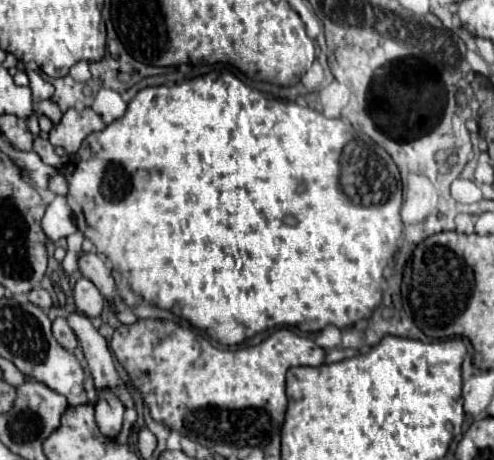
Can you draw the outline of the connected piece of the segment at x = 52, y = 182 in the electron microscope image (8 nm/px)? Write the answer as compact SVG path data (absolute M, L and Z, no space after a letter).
M61 173L49 177L49 189L55 193L55 195L65 195L67 193L67 181Z

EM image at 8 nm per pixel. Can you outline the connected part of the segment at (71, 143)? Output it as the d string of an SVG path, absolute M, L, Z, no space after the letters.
M69 109L63 113L61 121L57 125L53 125L53 129L49 131L49 141L55 147L63 147L67 151L67 155L75 155L77 149L81 147L81 141L93 133L93 131L101 131L105 127L103 119L93 111L93 109Z

